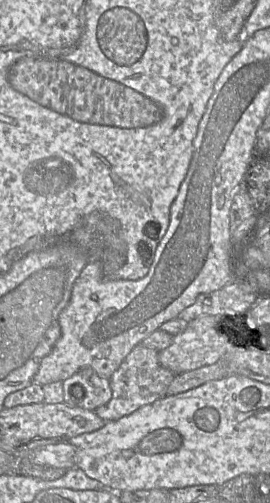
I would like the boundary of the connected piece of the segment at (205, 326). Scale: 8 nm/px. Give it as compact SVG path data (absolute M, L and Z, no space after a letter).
M203 315L188 322L186 329L174 336L172 344L159 352L160 364L179 375L215 364L231 349L233 343L236 346L252 345L252 342L248 341L249 336L244 332L243 318L239 318L231 329L230 323L231 319L227 316L213 315Z

